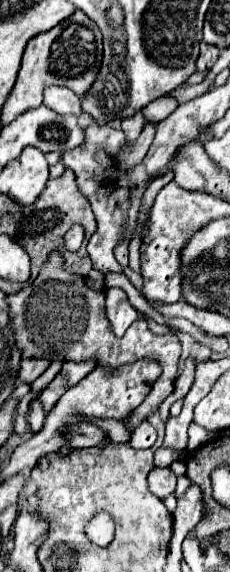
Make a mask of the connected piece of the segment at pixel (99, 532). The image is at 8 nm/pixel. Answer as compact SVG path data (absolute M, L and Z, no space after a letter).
M99 513L87 525L87 535L93 543L107 547L113 541L113 519L105 513Z

